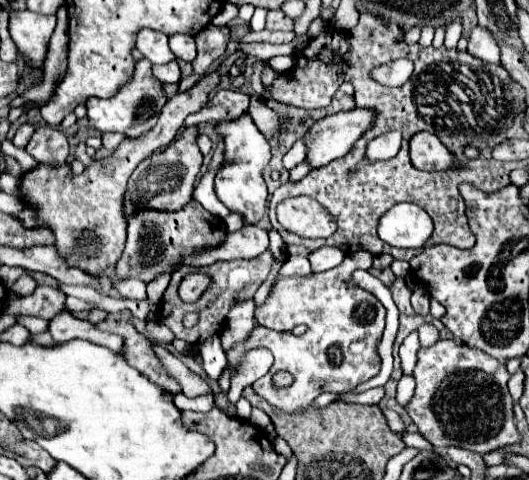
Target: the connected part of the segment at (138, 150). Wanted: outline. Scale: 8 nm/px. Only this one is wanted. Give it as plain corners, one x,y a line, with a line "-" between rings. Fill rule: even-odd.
213,71
205,75
199,83
195,83
189,91
177,93
167,101
159,115
159,123
141,137
123,139
123,143
115,149
115,153
105,159
93,161
81,175
71,173
71,165
63,163
61,167
39,165
37,169
23,175
23,203
37,209
37,215
53,229
55,247
73,267
79,267
85,273
103,273
111,265
119,261
125,245
127,221
123,215
123,193
127,187
127,179
135,171
135,167
155,153
161,147
167,147
177,131
183,127
187,115
197,113
207,105
207,97
221,83
221,73

